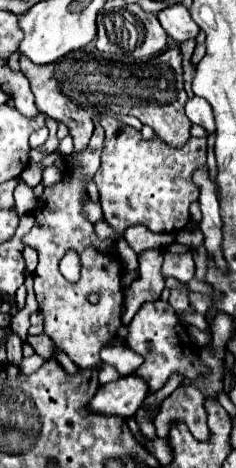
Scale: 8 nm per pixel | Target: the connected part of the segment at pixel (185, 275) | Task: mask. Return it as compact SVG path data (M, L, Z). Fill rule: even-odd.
M170 244L168 248L164 248L162 276L176 278L178 282L186 284L194 276L192 250L188 246L180 246L180 244Z

